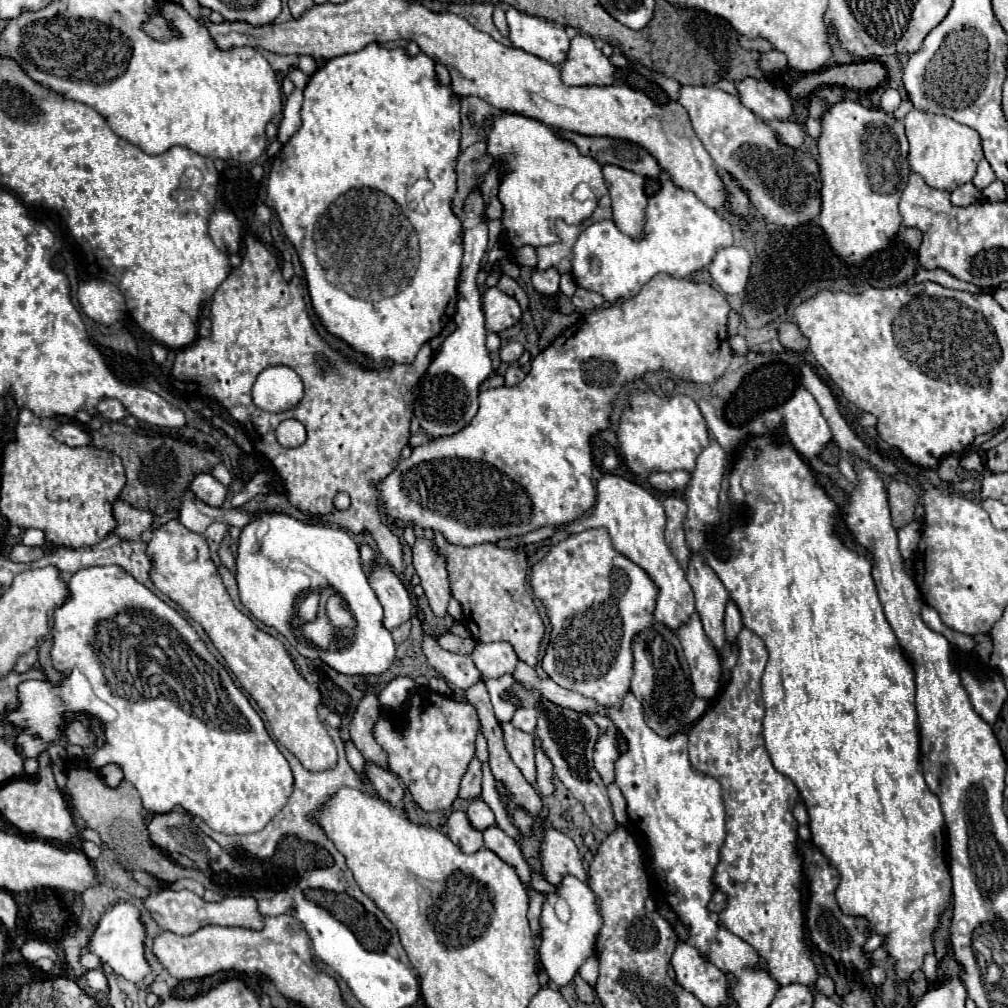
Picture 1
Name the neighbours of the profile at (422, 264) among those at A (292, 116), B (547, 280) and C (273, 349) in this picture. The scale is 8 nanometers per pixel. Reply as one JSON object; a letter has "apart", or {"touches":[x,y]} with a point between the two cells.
{"A":{"touches":[300,119]},"B":"apart","C":{"touches":[414,357]}}

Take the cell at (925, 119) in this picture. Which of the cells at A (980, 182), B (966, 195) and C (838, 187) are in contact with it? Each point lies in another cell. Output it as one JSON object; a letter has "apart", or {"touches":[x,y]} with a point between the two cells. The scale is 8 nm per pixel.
{"A":{"touches":[976,169]},"B":{"touches":[960,185]},"C":{"touches":[908,145]}}

